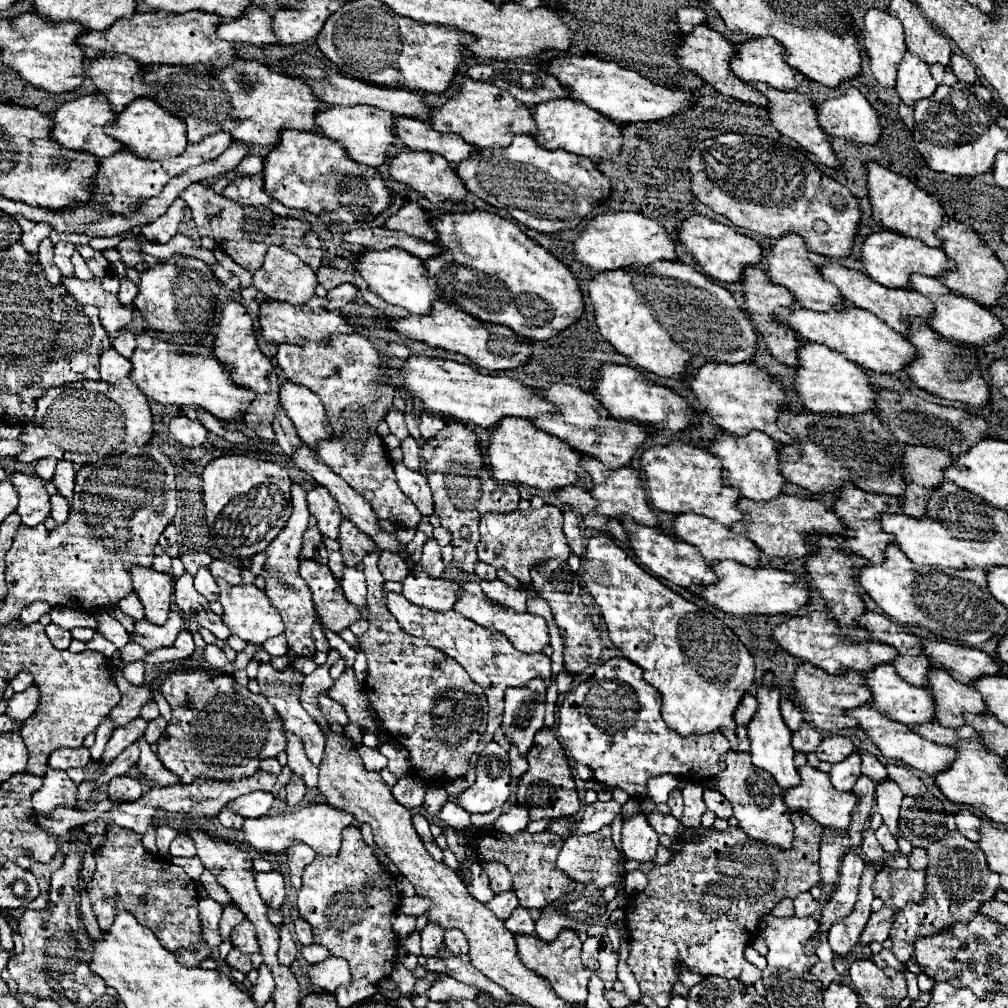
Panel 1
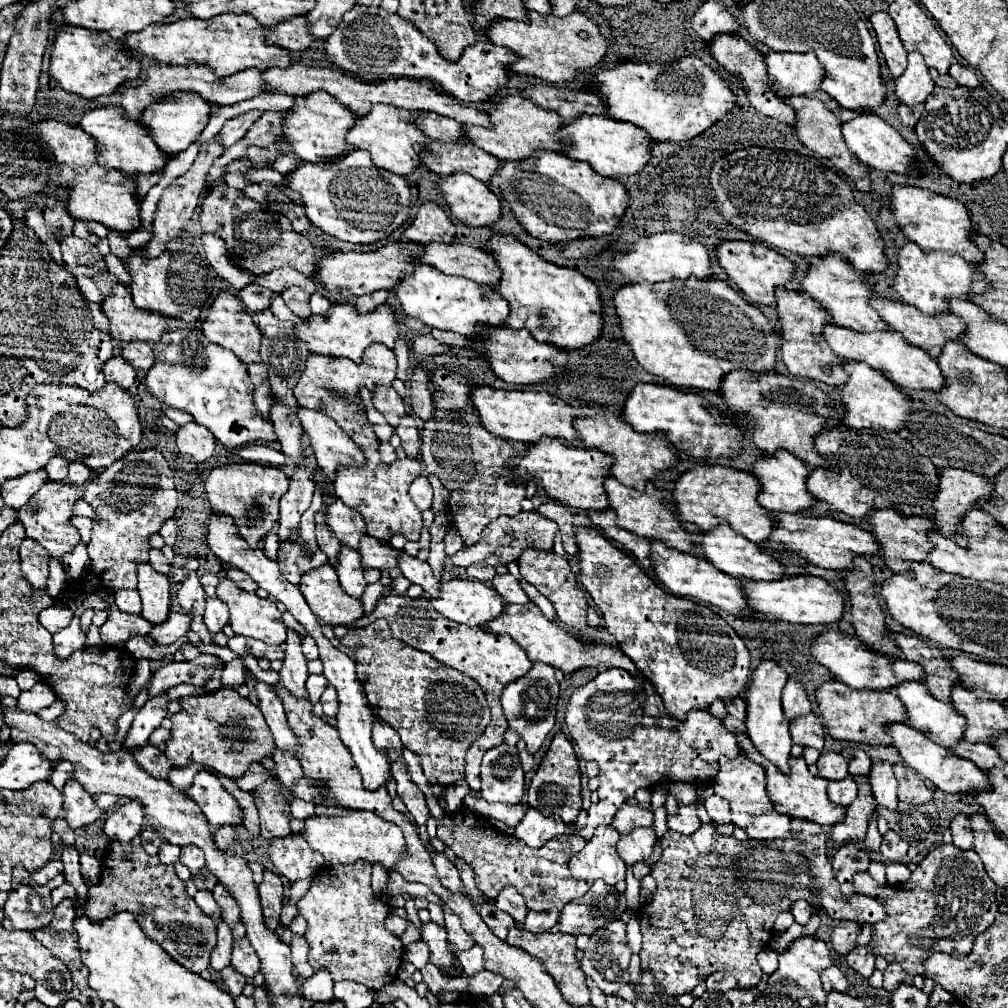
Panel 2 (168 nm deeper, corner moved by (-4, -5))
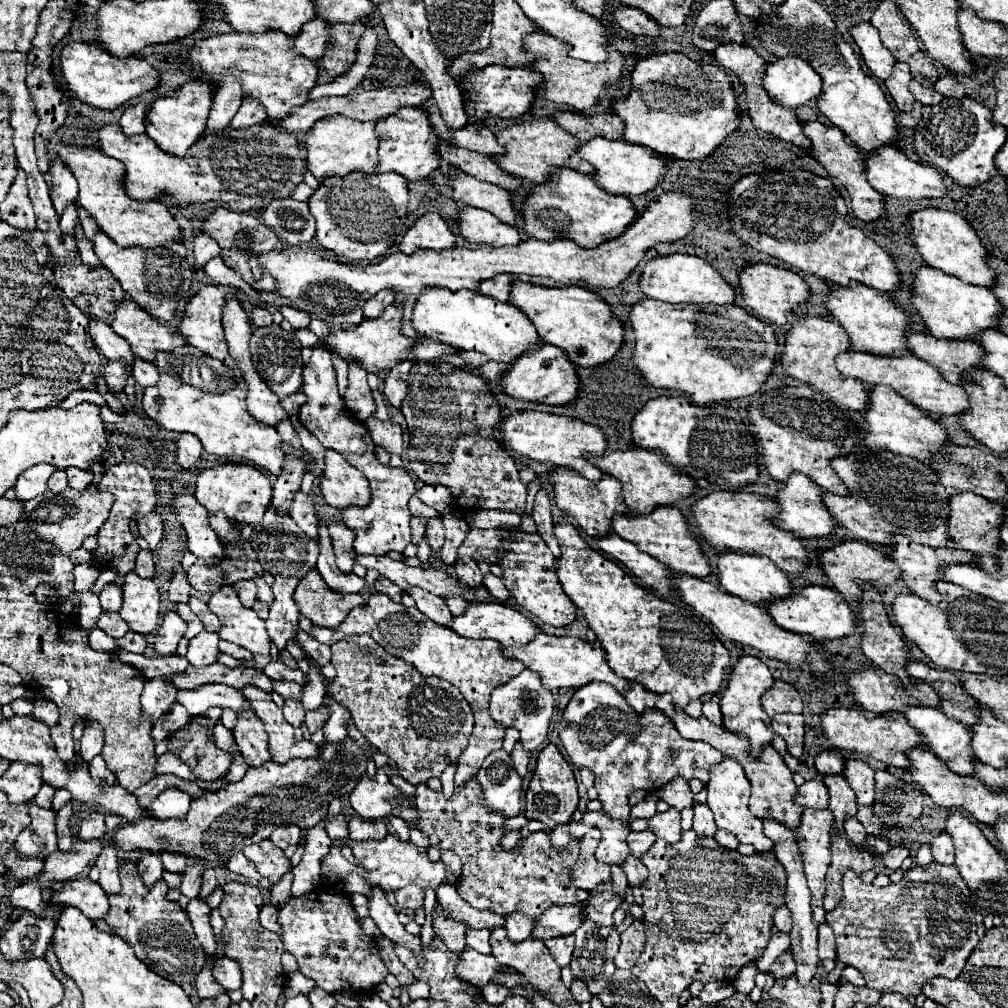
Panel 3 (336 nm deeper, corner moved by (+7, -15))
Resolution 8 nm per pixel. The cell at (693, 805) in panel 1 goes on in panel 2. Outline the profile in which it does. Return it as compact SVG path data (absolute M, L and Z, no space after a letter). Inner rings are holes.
M677 805L677 813L667 813L667 827L681 835L691 835L699 829L701 821L697 819L697 805Z

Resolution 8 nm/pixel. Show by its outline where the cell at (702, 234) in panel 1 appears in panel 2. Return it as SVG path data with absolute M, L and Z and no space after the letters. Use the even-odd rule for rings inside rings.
M723 241L717 247L717 259L735 285L757 305L775 305L775 289L785 287L795 273L795 265L787 257L765 247L763 243Z

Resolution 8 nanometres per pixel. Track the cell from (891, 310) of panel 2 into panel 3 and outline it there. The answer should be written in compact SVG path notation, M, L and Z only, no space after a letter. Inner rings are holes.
M906 333L908 349L912 355L928 361L940 371L940 375L954 385L960 385L960 377L970 367L980 365L982 347L976 341L954 341L954 339L936 339L928 333Z

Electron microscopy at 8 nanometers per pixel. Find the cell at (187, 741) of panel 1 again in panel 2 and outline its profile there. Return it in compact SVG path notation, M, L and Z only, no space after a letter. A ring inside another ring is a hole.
M221 687L207 697L183 697L181 711L171 715L171 721L173 727L165 755L175 767L197 763L235 779L241 777L251 763L271 757L271 749L275 749L273 735L267 729L259 707L249 699L239 697L239 693L229 687Z

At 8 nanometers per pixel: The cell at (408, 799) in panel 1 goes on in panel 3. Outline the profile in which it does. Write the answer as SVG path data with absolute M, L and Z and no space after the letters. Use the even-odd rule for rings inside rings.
M354 817L348 823L350 837L354 841L364 841L364 839L382 839L388 833L386 821L384 819L360 819Z

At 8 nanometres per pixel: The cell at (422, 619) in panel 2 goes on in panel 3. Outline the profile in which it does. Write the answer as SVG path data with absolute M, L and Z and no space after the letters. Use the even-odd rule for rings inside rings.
M372 593L364 607L352 609L340 627L314 627L310 631L310 635L324 645L332 645L336 641L346 639L348 635L356 635L356 633L368 633L388 653L414 665L420 671L420 675L424 675L424 677L434 675L434 677L450 681L468 699L476 725L474 725L474 733L472 733L468 747L464 749L464 753L460 755L460 759L456 763L458 769L456 769L456 777L454 777L456 787L462 787L464 783L468 783L476 775L476 771L480 769L480 765L488 757L488 753L502 749L504 727L496 725L490 719L490 713L488 713L490 693L498 685L502 685L502 683L510 681L512 677L516 677L518 673L522 673L524 665L520 661L506 659L502 655L498 643L496 643L496 663L494 663L492 641L464 639L464 637L456 635L454 631L450 631L448 627L440 627L438 623L432 623L426 615L416 611L416 607L404 607L404 605L392 603L392 599L388 599L388 595L382 595L382 593Z

